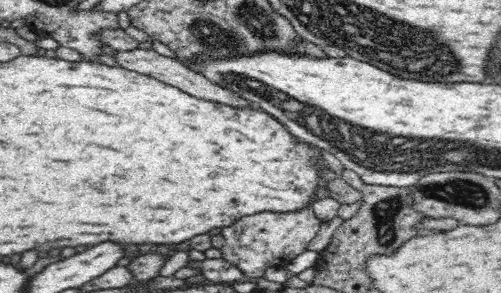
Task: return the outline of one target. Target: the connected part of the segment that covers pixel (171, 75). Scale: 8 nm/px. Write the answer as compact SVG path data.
M118 49L114 50L113 54L110 56L116 63L116 66L151 76L152 78L159 80L160 82L166 82L166 84L169 85L174 85L176 88L180 88L180 90L184 90L184 92L192 94L192 96L206 98L206 100L210 100L210 102L222 102L222 104L230 104L230 106L241 106L242 108L250 107L250 103L248 103L246 99L236 97L232 91L218 87L218 85L212 84L212 82L206 79L206 77L202 77L202 75L190 69L186 69L186 67L184 67L180 61L176 60L176 58L162 56L153 49Z

